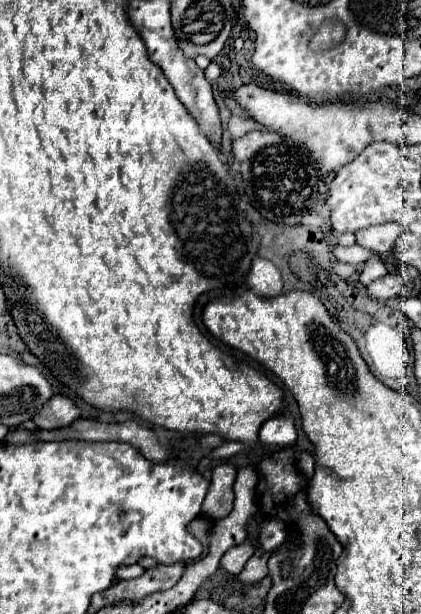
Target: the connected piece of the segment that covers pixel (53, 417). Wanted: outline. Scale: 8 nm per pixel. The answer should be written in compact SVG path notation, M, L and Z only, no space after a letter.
M57 394L49 400L49 404L33 418L33 422L43 430L59 430L63 426L69 426L81 418L79 408L69 396Z

